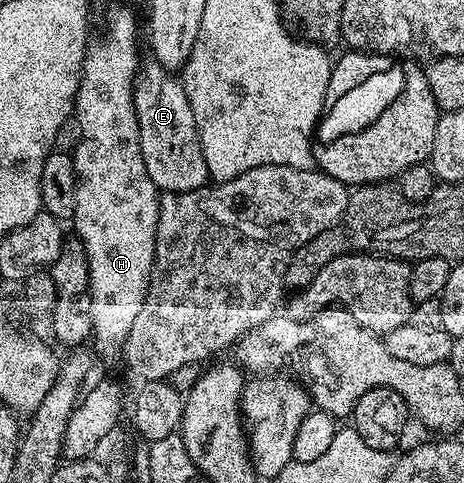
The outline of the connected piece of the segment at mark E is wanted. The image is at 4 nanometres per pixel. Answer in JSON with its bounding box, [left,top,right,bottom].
[134,60,210,193]

